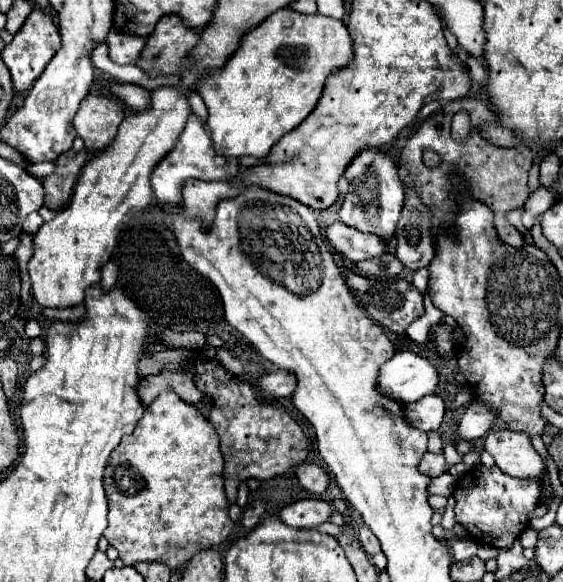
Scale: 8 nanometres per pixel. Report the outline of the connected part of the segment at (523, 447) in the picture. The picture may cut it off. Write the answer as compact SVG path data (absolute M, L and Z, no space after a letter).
M492 430L484 440L484 450L492 454L496 466L514 478L544 478L544 462L532 448L524 432Z

